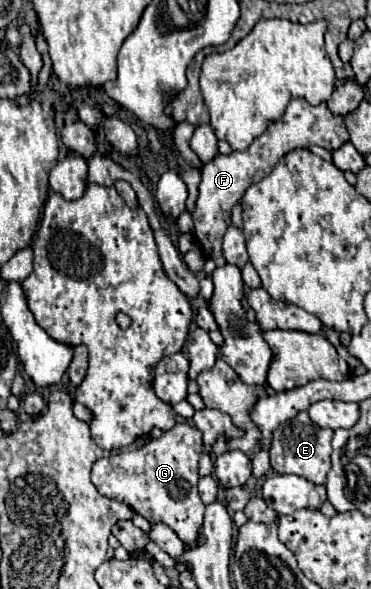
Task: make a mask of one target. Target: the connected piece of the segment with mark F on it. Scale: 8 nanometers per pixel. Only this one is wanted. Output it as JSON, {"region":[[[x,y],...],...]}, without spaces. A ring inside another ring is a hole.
{"region":[[[293,98],[285,110],[285,114],[269,122],[267,130],[251,142],[251,146],[243,152],[233,150],[231,154],[217,154],[209,164],[203,166],[203,178],[199,184],[199,198],[197,208],[193,212],[195,222],[195,236],[203,248],[203,254],[211,258],[217,266],[225,264],[223,252],[221,252],[221,240],[231,224],[231,210],[235,204],[241,202],[245,190],[259,182],[265,174],[271,174],[275,164],[285,156],[287,152],[295,148],[307,148],[311,144],[317,144],[325,150],[337,150],[349,140],[347,128],[343,124],[343,116],[337,116],[329,110],[327,102],[321,102],[317,106],[311,106],[303,98]]]}

